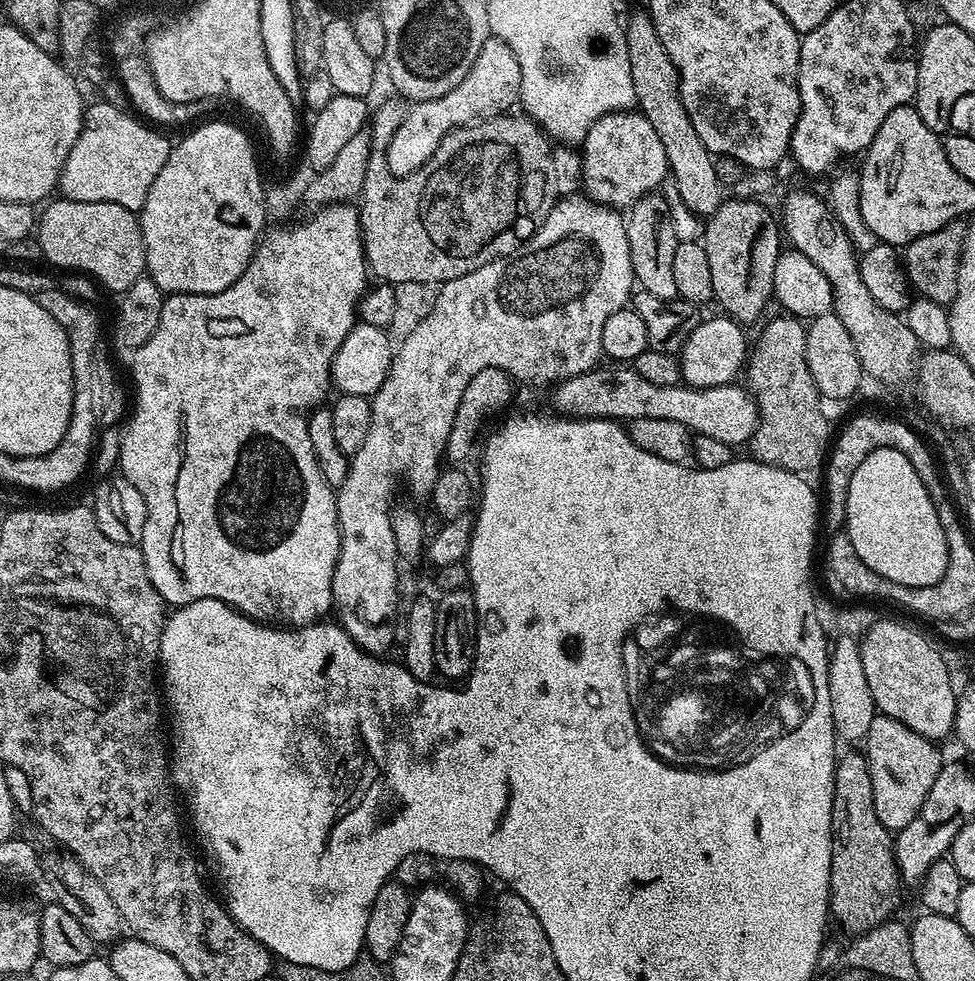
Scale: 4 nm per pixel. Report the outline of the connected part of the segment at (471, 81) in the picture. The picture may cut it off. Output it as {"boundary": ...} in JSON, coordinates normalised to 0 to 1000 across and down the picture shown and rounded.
{"boundary":[[[503,39],[494,47],[490,59],[486,59],[486,67],[478,75],[478,80],[474,80],[474,84],[470,84],[470,88],[466,88],[462,96],[453,96],[453,100],[444,102],[432,102],[419,109],[423,111],[419,112],[418,119],[405,127],[406,136],[396,146],[398,172],[405,179],[421,177],[443,160],[453,141],[457,141],[457,137],[464,131],[518,117],[524,111],[521,109],[525,105],[528,107],[533,101],[534,84],[535,71],[531,69],[527,51],[523,51],[519,43]]]}

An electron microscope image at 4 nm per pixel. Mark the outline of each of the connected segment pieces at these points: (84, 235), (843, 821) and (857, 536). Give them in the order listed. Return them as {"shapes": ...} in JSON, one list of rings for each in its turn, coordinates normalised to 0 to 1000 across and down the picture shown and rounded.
{"shapes":[[[[65,202],[54,203],[44,212],[35,241],[39,253],[45,256],[51,268],[87,277],[104,285],[118,300],[126,300],[130,294],[137,292],[144,281],[149,280],[150,259],[141,217],[117,206],[76,206]]],[[[885,766],[870,767],[857,776],[855,813],[853,814],[853,878],[851,879],[851,934],[877,956],[899,946],[916,933],[923,922],[925,898],[919,882],[916,849],[912,848],[896,826],[896,801],[892,801],[892,781]]],[[[898,457],[888,463],[872,487],[865,537],[880,561],[880,569],[913,593],[945,599],[958,597],[970,585],[972,558],[962,520],[946,487],[942,487],[942,479],[933,475],[933,467],[925,459]]]]}

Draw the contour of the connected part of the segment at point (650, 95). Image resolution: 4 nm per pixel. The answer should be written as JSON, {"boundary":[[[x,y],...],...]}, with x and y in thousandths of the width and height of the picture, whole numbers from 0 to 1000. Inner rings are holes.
{"boundary":[[[656,10],[642,20],[642,55],[646,55],[651,109],[671,128],[671,133],[675,133],[675,139],[683,149],[687,181],[695,190],[699,206],[704,206],[704,210],[708,210],[708,214],[715,216],[719,222],[730,220],[741,207],[741,189],[734,176],[734,163],[720,141],[716,141],[716,133],[712,133],[712,124],[708,124],[704,108],[699,108],[697,76],[691,63],[687,63],[687,55],[683,55],[683,47],[679,47],[679,42],[675,40],[675,31],[671,31],[671,22],[664,11]]]}

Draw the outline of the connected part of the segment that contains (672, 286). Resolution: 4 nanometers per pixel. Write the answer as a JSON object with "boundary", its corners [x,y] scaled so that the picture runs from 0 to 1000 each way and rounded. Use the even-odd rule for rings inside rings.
{"boundary":[[[676,195],[666,196],[653,208],[649,208],[642,220],[646,267],[652,280],[655,297],[671,300],[674,304],[695,303],[695,292],[691,284],[691,255],[695,248],[691,239],[691,226],[683,202]]]}

